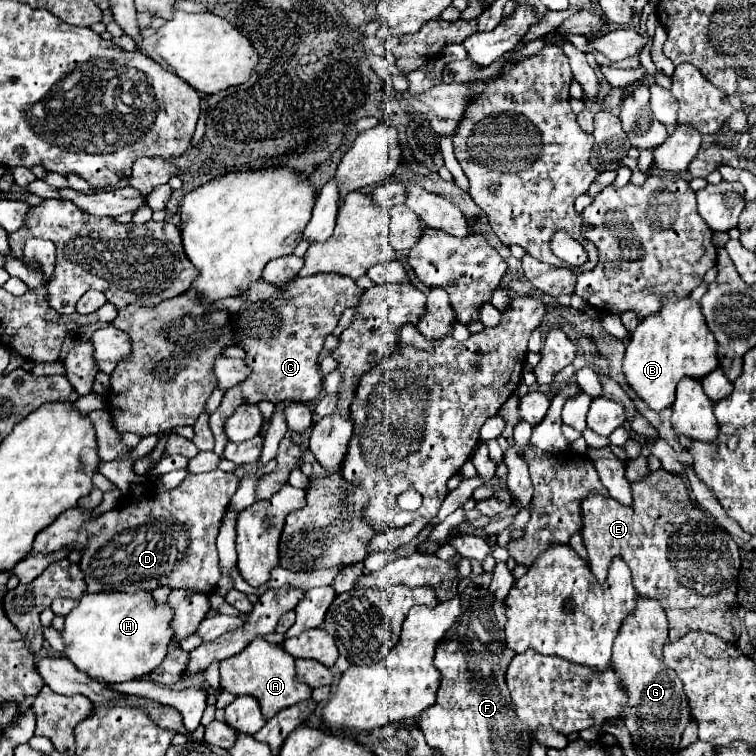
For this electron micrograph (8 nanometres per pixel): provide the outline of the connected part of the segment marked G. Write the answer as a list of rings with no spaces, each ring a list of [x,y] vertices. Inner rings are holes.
[[[638,597],[636,609],[624,619],[620,633],[616,635],[612,665],[630,697],[630,705],[624,709],[624,725],[628,727],[634,745],[638,749],[664,749],[670,753],[680,747],[682,731],[692,717],[682,681],[662,661],[664,643],[668,643],[668,621],[660,603],[650,597]]]

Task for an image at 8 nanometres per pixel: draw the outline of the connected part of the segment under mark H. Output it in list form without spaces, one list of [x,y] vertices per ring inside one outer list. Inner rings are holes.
[[[146,591],[130,593],[84,593],[78,607],[64,617],[60,637],[64,641],[62,655],[88,677],[100,683],[118,683],[142,679],[156,669],[166,647],[172,641],[172,611],[168,605],[156,605]]]

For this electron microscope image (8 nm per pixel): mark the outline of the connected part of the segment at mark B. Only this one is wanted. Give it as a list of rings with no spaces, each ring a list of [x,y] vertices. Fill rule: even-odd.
[[[690,295],[680,297],[680,301],[662,301],[658,313],[644,317],[632,331],[624,355],[626,381],[654,411],[662,411],[674,403],[676,385],[682,377],[702,379],[718,365],[720,357],[716,357],[716,339],[704,321],[704,313],[700,313],[700,303]]]

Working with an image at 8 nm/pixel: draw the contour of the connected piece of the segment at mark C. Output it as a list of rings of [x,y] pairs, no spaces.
[[[320,273],[304,279],[296,277],[286,281],[282,287],[268,285],[260,279],[254,281],[242,295],[214,303],[216,309],[226,311],[234,321],[234,343],[246,351],[244,361],[250,369],[250,375],[240,385],[226,389],[220,407],[210,415],[216,453],[222,453],[228,443],[224,437],[224,423],[238,405],[258,401],[310,403],[318,397],[322,391],[320,351],[324,349],[324,339],[338,325],[342,311],[360,303],[362,293],[364,291],[358,289],[350,277]]]

